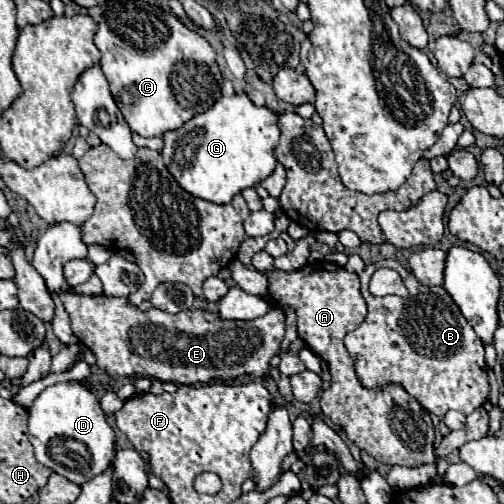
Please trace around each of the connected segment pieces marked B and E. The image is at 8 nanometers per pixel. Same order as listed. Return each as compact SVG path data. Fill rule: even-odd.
M382 260L368 264L360 274L362 296L368 304L366 320L346 336L346 348L356 362L356 374L366 388L382 386L386 382L398 382L410 396L416 396L422 406L436 416L444 416L448 410L460 410L472 414L484 406L490 396L488 368L484 362L484 344L474 334L468 320L462 316L450 294L442 286L422 286L412 272L400 266L398 260ZM378 268L392 268L404 276L404 286L410 298L384 296L376 298L368 292L368 282ZM408 324L414 326L414 334L408 334Z
M72 290L60 294L66 312L70 314L74 336L88 346L94 356L98 368L104 368L114 378L130 378L130 376L150 376L162 382L178 382L178 384L206 384L210 380L230 380L238 376L266 376L270 372L270 358L278 354L280 342L284 338L284 312L272 308L264 316L242 322L242 320L222 320L218 314L206 310L184 310L178 314L168 314L158 308L150 308L142 312L134 306L128 306L126 298L108 298L108 296L82 296Z

